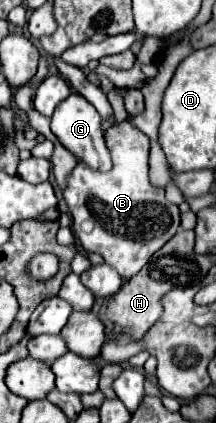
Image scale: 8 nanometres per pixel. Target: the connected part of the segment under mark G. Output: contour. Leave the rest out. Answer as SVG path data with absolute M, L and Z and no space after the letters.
M73 92L67 100L63 100L55 108L55 112L51 116L51 130L59 138L59 142L65 148L69 148L81 162L85 162L97 170L109 170L111 168L109 150L105 146L105 134L101 130L101 116L81 94Z

